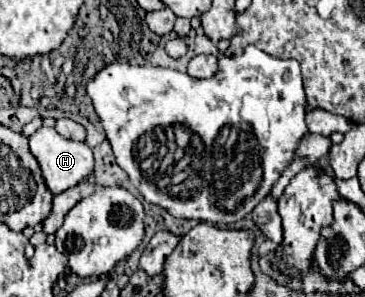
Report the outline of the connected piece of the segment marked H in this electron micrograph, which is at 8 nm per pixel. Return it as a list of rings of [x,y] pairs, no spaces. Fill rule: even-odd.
[[[40,127],[34,135],[28,137],[28,141],[30,141],[30,151],[38,159],[46,185],[52,193],[62,193],[74,187],[76,183],[80,183],[82,177],[86,177],[94,169],[94,157],[90,147],[86,143],[64,139],[62,135],[58,135],[54,127]]]

